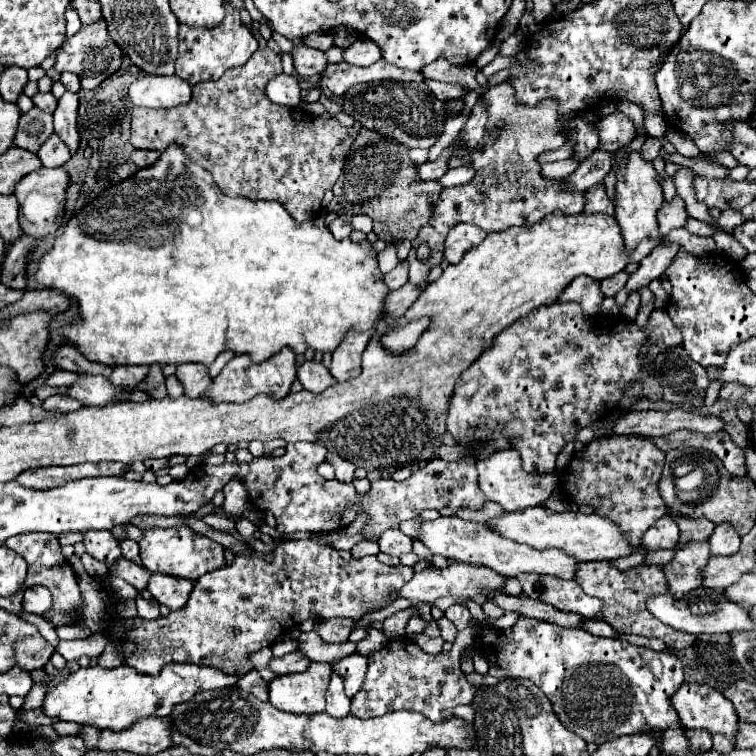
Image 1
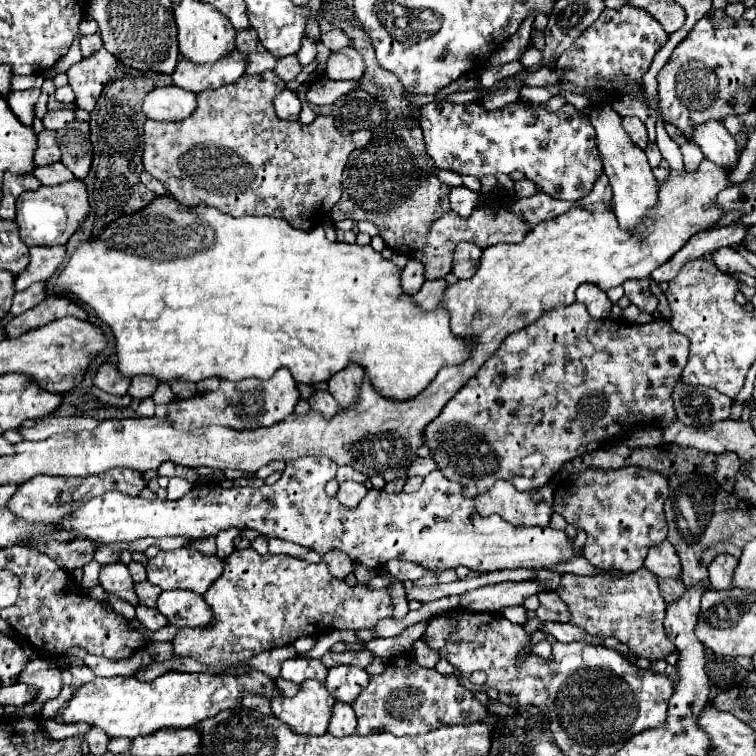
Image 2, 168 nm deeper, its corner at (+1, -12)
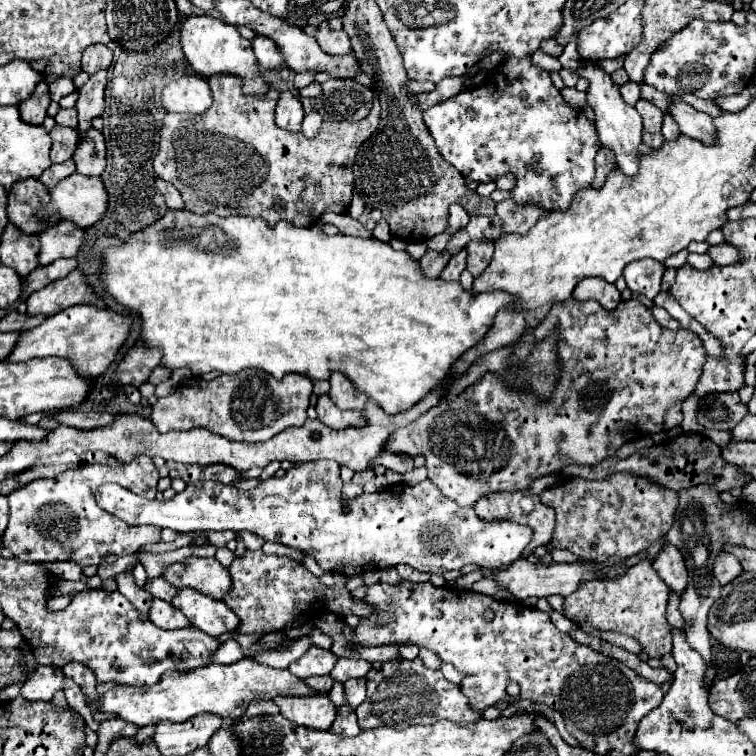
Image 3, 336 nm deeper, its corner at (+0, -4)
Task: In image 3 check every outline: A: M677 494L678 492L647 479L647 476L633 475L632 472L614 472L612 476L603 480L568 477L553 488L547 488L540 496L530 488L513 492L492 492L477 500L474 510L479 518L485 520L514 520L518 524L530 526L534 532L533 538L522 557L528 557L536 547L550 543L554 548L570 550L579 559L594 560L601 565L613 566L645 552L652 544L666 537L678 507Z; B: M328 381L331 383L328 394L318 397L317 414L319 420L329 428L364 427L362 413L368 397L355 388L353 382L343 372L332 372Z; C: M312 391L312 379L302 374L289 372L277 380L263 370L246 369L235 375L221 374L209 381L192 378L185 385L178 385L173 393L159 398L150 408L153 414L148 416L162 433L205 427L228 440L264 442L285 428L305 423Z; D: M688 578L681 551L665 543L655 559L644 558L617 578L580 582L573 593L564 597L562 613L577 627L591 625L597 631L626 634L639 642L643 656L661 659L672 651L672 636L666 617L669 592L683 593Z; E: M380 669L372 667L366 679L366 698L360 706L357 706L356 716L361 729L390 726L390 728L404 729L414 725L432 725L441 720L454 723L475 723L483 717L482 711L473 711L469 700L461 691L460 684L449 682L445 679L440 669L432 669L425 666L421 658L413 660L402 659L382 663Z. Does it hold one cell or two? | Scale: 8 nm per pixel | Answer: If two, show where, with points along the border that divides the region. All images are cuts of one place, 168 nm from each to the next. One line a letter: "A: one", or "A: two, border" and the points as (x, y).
A: two, border (539, 496), (540, 501), (548, 505), (555, 514), (555, 523), (550, 542)
B: two, border (328, 393), (329, 398), (341, 409), (350, 408), (361, 411)
C: one
D: two, border (652, 561), (652, 567), (670, 590)
E: one

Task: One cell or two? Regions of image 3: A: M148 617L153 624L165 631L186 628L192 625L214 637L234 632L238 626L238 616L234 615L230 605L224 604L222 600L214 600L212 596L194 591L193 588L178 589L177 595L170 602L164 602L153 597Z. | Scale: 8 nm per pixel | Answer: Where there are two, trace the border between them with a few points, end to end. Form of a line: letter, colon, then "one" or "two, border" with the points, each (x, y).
A: two, border (170, 602), (181, 613), (190, 624)

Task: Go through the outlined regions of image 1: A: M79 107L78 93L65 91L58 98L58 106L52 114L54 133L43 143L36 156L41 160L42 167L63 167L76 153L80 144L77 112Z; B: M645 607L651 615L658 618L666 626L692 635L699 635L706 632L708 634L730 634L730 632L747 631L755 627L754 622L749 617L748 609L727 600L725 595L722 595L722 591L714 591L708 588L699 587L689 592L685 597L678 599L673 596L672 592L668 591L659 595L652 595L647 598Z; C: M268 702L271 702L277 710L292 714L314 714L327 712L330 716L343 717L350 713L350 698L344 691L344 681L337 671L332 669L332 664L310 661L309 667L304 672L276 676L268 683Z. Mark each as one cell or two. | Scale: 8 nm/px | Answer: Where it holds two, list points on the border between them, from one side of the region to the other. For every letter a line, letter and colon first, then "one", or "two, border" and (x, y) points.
A: two, border (54, 133), (60, 137), (71, 154)
B: one
C: two, border (333, 670), (329, 674), (324, 710)

